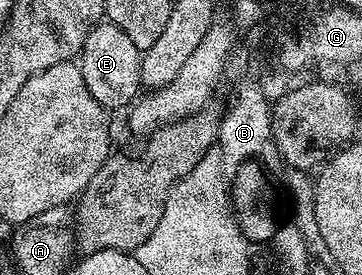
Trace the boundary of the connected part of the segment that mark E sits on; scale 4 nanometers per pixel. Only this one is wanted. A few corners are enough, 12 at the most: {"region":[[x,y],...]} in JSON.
{"region":[[93,26],[78,63],[94,102],[127,109],[142,92],[138,46]]}

